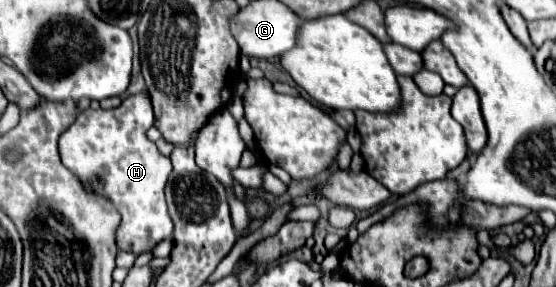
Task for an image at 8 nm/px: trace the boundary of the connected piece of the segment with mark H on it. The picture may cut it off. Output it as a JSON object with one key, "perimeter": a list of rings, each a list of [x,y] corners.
{"perimeter":[[[137,92],[121,102],[121,106],[113,110],[83,110],[75,124],[69,126],[61,138],[59,138],[59,154],[63,164],[77,176],[81,176],[81,182],[85,188],[99,192],[107,196],[115,208],[121,214],[121,226],[117,230],[117,246],[119,250],[127,250],[133,254],[149,252],[153,250],[161,240],[169,238],[173,234],[173,222],[167,214],[167,204],[165,204],[165,182],[167,176],[171,174],[171,160],[163,156],[155,142],[151,142],[145,132],[153,126],[153,108],[151,108],[151,98],[145,92]]]}

